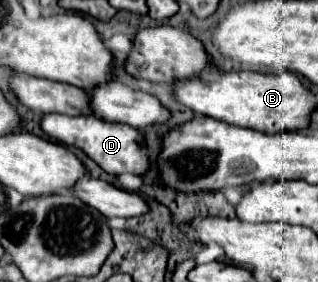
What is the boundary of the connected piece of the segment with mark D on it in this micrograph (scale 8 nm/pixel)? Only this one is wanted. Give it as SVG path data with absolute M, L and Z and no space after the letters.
M46 113L42 115L40 127L44 133L48 133L54 141L68 145L68 147L78 147L82 149L92 161L96 161L106 173L120 175L120 173L134 173L142 175L148 167L148 151L144 145L144 137L138 129L122 123L108 123L102 121L94 115L62 115L62 113Z

